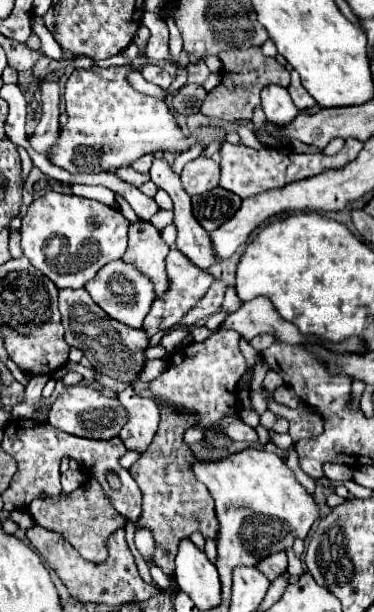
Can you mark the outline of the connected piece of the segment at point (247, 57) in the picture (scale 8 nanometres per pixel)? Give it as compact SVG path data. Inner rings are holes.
M253 47L247 51L225 51L217 55L223 63L221 69L221 81L219 85L207 95L201 113L207 117L221 119L225 123L235 123L235 121L251 121L253 111L259 107L259 93L267 85L281 85L289 87L289 71L277 63L273 57L265 57L261 53L261 47Z

